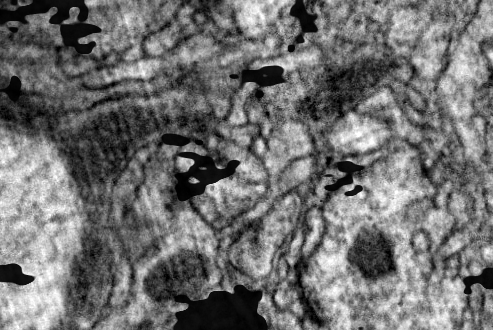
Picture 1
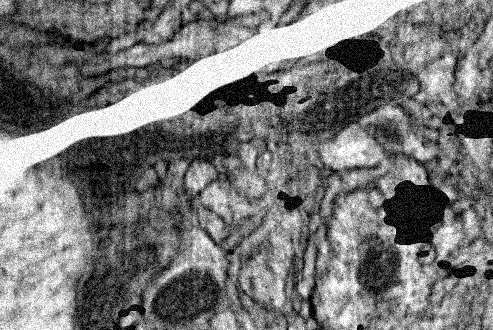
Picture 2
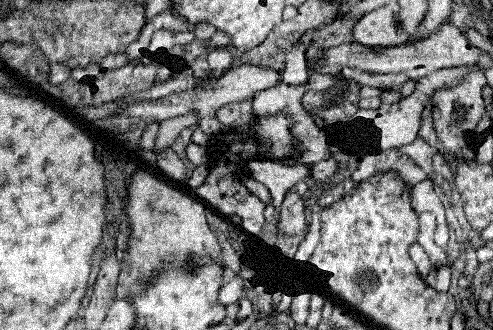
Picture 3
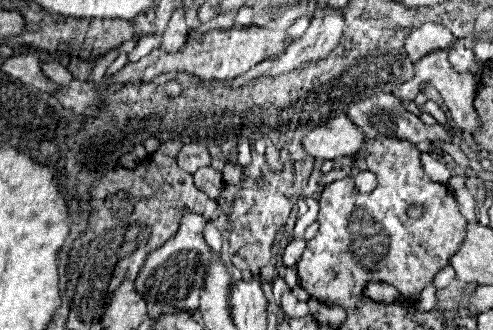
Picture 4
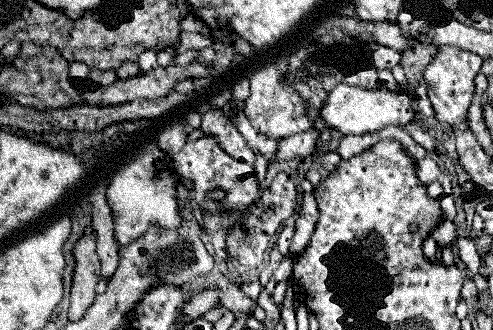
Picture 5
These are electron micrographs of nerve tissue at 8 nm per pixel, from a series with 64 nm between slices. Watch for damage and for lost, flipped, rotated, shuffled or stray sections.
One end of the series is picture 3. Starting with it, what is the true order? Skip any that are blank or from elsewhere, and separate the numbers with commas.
3, 5, 1, 2, 4

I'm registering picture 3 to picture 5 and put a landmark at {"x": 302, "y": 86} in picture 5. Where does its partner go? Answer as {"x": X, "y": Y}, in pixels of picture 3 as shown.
{"x": 311, "y": 125}

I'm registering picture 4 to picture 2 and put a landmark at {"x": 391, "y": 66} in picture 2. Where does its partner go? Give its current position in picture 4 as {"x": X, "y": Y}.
{"x": 384, "y": 50}

